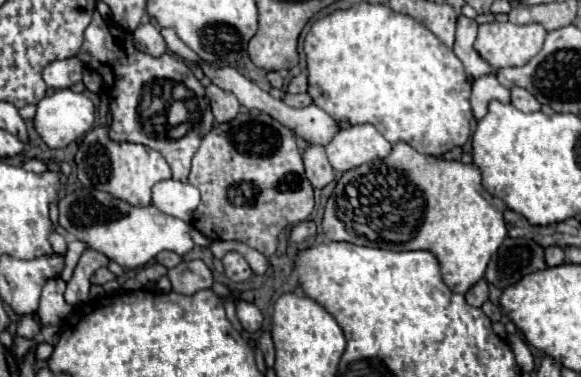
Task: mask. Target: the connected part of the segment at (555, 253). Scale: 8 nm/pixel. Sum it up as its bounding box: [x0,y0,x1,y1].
[546,246,564,266]

